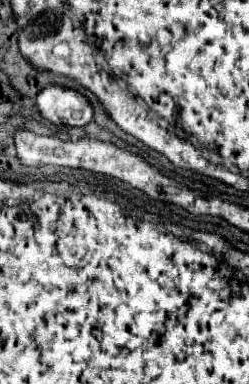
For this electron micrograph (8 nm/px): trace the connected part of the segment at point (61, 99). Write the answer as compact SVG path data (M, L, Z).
M47 85L37 95L37 107L41 115L55 125L83 127L93 119L91 101L75 91L61 85Z

